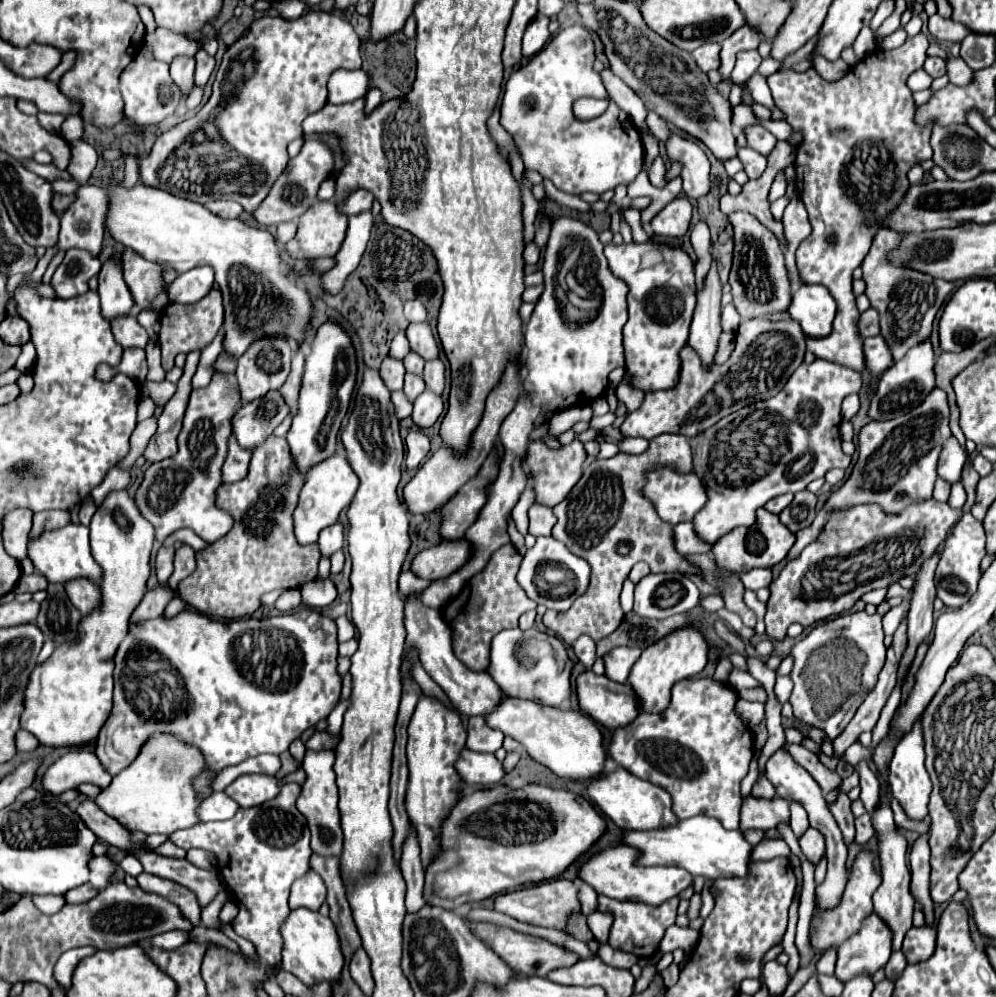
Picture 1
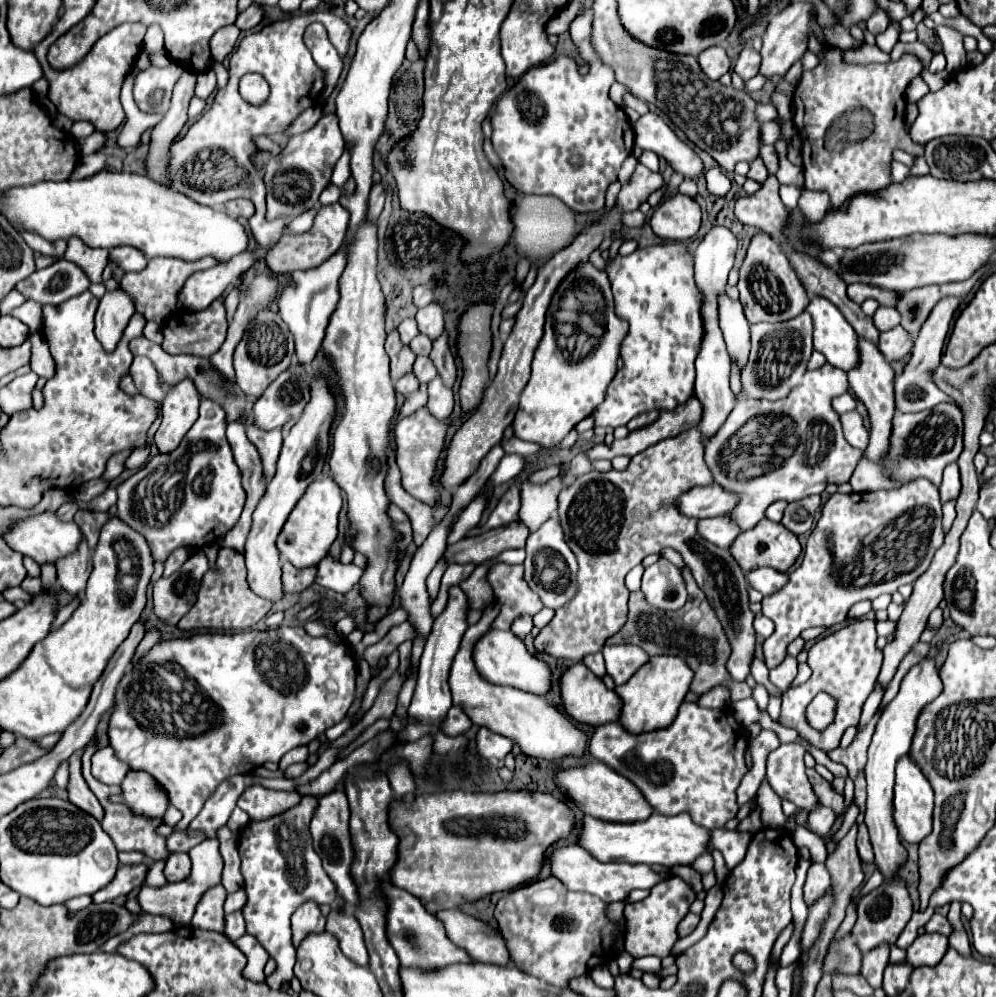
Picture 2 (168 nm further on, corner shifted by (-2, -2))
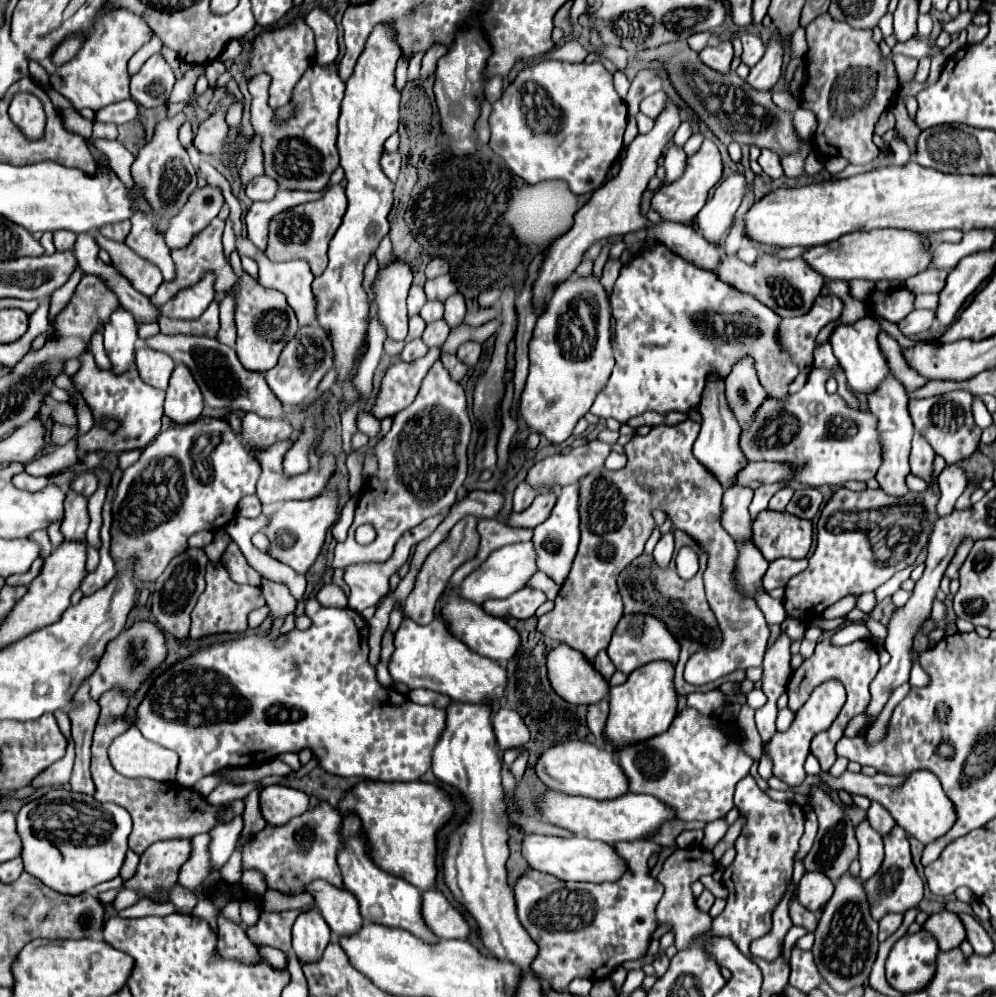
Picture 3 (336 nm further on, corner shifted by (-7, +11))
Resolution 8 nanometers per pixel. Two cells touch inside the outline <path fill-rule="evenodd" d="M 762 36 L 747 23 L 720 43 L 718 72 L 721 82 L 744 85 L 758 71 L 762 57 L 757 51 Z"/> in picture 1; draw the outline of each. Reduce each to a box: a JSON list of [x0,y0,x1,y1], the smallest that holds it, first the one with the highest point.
[[718,23,762,82],[729,49,762,85]]

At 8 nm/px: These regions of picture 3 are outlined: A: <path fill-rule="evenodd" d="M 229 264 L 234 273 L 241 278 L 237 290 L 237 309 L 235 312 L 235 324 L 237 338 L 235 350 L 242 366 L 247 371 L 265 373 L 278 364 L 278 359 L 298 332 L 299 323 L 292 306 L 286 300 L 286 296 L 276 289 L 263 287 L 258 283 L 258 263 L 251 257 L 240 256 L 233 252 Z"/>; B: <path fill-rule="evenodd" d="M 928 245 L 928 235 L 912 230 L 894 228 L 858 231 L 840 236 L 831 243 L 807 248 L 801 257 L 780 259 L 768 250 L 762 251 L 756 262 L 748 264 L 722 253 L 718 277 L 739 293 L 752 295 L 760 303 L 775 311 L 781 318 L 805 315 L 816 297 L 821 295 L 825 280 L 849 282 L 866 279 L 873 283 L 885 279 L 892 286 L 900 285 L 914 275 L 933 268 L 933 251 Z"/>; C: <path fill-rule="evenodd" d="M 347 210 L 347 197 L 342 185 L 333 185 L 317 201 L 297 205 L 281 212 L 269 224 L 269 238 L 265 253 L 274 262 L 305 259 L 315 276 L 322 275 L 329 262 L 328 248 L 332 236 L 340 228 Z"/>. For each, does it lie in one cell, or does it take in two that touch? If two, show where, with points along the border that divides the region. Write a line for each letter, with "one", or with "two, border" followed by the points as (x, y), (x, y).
A: two, border (240, 256), (239, 264), (242, 269), (257, 280)
B: two, border (800, 257), (813, 269), (825, 279)
C: one

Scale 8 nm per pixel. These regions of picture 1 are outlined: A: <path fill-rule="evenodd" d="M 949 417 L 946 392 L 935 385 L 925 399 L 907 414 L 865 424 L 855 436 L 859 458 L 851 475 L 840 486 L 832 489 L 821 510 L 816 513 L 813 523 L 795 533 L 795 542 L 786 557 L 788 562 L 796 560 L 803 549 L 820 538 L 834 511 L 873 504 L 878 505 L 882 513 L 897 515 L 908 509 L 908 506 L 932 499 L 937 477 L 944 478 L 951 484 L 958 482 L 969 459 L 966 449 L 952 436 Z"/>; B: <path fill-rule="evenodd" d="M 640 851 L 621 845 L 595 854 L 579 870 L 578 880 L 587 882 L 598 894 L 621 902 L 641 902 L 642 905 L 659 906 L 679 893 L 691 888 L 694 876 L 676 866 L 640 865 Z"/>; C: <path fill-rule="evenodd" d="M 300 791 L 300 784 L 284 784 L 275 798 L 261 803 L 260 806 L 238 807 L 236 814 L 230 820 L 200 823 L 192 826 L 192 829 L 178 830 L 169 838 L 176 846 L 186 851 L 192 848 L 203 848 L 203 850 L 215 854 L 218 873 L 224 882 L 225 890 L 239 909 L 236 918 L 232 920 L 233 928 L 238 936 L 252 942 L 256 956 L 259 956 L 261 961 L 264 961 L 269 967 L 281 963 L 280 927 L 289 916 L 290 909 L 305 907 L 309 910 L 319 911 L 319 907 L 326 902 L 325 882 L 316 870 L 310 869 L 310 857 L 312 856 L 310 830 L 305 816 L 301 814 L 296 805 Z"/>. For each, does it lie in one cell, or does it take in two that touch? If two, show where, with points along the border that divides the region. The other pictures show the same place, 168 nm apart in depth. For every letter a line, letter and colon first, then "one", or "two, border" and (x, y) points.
A: two, border (951, 434), (941, 446), (938, 455), (935, 468), (938, 476)
B: one
C: two, border (309, 868), (290, 885), (287, 898), (290, 908)

